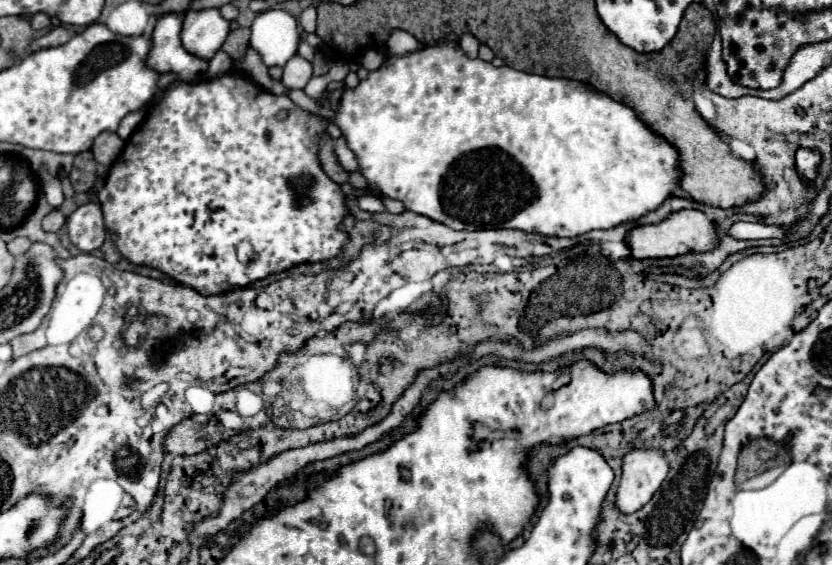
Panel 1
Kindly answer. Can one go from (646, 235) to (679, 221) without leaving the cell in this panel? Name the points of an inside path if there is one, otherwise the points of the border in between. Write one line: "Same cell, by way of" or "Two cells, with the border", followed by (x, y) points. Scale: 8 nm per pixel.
Same cell, by way of (662, 236)

